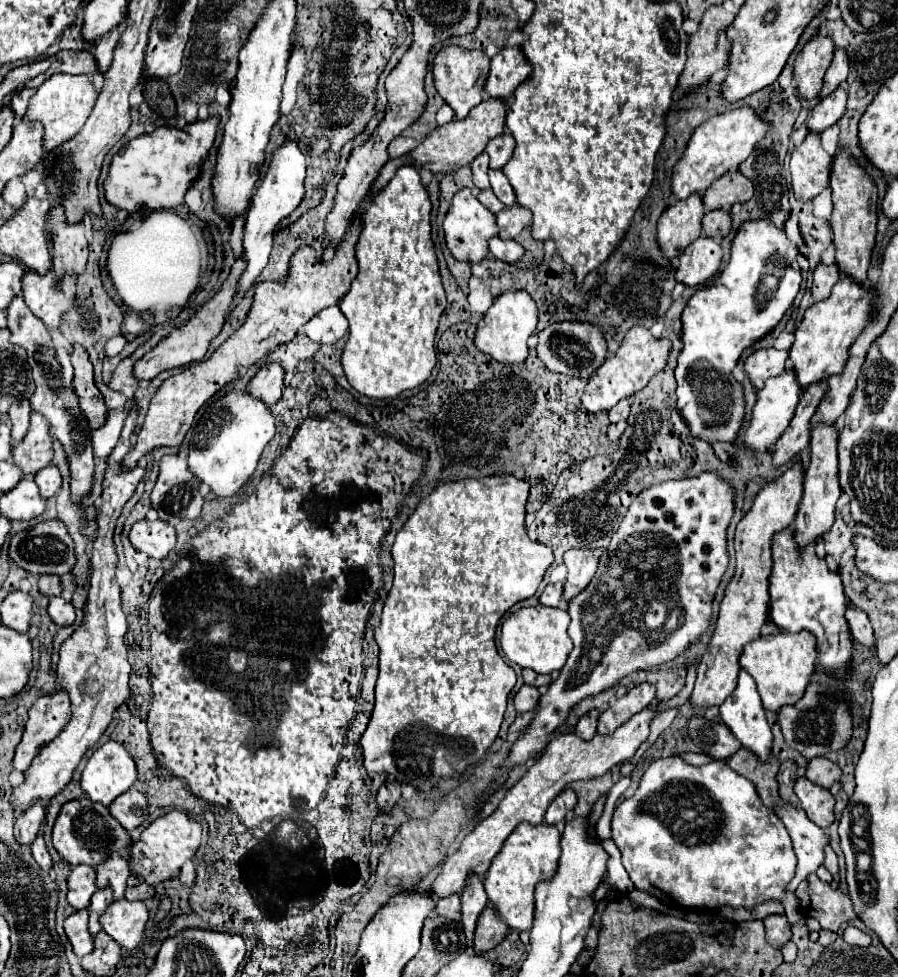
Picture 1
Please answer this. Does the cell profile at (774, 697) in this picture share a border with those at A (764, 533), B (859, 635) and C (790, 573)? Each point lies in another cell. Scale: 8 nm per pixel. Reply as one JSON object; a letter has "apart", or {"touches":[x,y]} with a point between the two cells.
{"A":{"touches":[743,648]},"B":"apart","C":{"touches":[809,633]}}

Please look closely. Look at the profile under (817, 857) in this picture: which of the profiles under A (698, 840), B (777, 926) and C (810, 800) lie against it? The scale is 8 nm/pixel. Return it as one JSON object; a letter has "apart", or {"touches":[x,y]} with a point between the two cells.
{"A":{"touches":[792,848]},"B":"apart","C":{"touches":[810,819]}}

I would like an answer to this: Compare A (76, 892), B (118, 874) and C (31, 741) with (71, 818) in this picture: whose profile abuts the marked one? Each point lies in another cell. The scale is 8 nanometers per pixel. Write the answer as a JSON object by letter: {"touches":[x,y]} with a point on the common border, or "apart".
{"A":{"touches":[84,864]},"B":{"touches":[111,855]},"C":"apart"}

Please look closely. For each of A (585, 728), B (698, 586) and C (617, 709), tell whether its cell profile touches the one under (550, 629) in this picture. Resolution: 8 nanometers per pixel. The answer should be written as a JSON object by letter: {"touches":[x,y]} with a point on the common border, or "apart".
{"A":"apart","B":{"touches":[569,637]},"C":"apart"}

